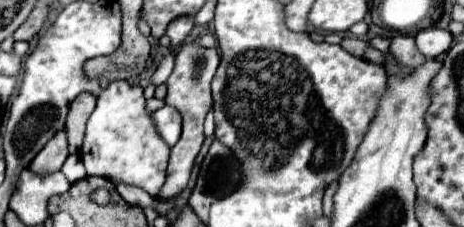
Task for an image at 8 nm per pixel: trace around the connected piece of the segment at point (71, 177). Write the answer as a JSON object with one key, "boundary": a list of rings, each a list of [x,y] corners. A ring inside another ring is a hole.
{"boundary":[[[69,155],[67,161],[65,161],[63,167],[61,167],[61,173],[67,177],[69,183],[75,183],[75,181],[83,179],[83,177],[85,177],[85,169],[83,169],[81,157],[79,157],[79,155]]]}

